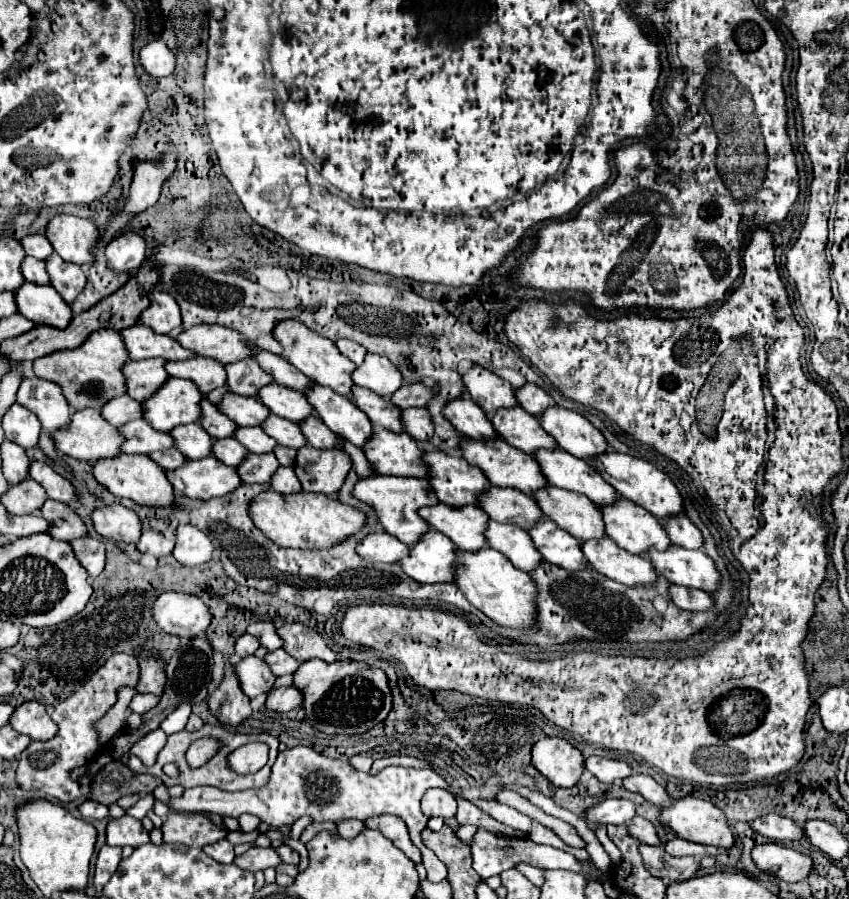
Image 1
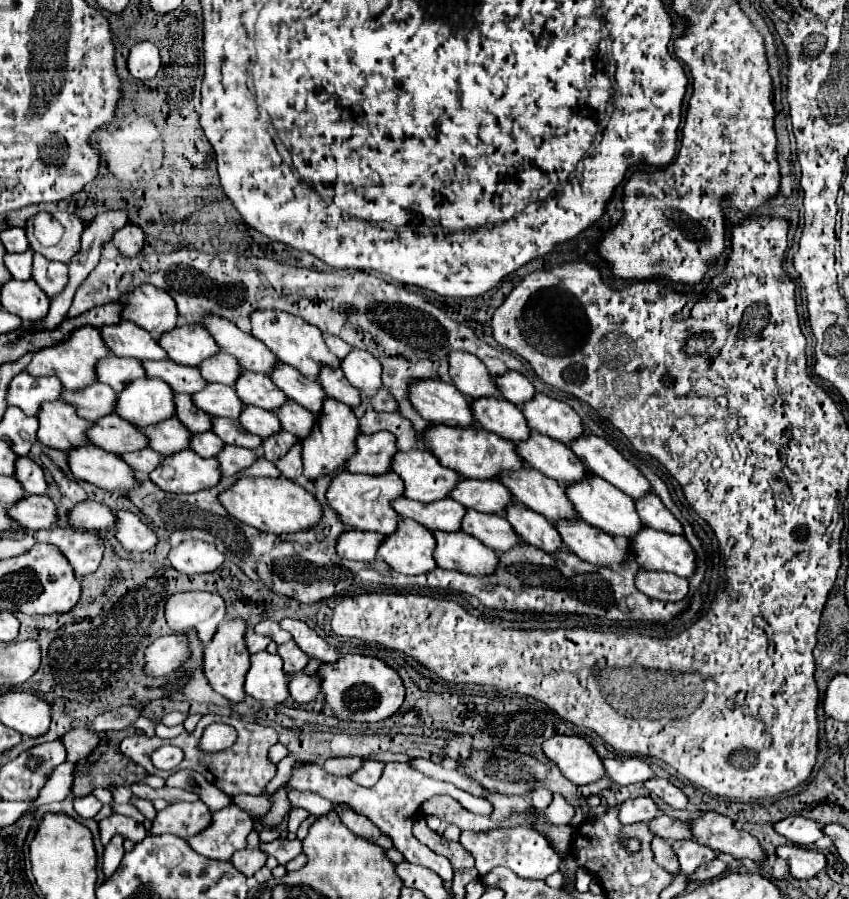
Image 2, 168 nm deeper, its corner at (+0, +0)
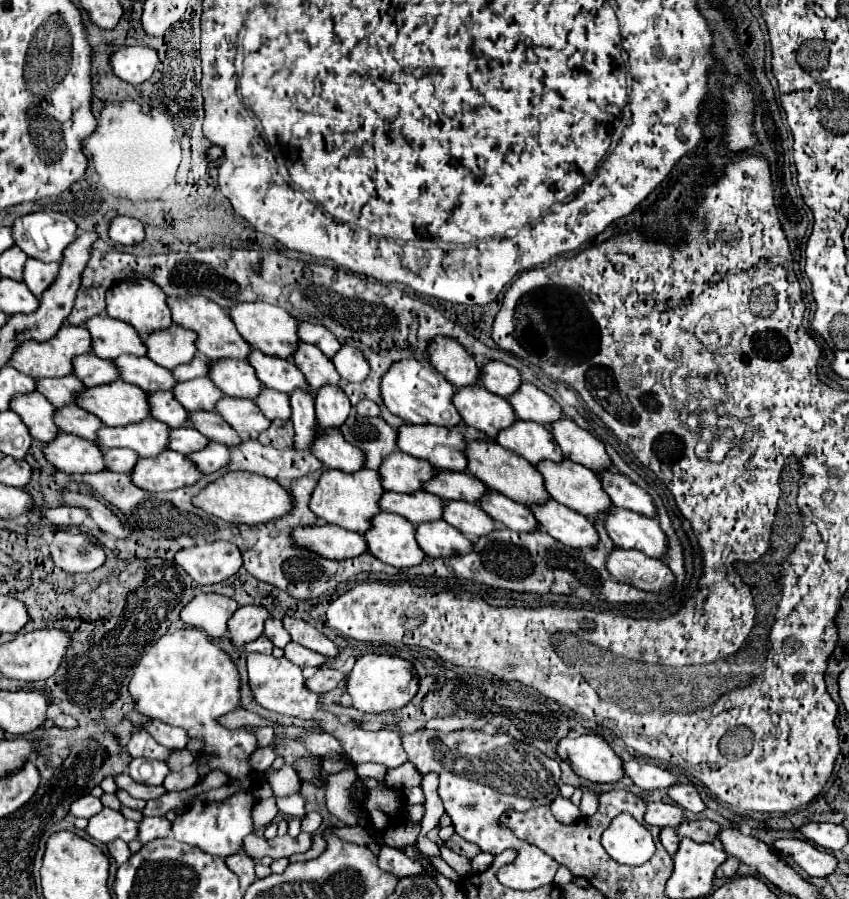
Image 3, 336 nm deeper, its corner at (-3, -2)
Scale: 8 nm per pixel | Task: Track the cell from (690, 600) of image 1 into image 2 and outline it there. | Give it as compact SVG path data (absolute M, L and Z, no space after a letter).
M639 569L635 575L635 587L651 599L681 601L687 597L687 579L665 571Z

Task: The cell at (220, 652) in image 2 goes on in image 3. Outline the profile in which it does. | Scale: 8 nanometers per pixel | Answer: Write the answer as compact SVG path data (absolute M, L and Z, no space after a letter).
M238 607L238 611L228 621L228 637L232 645L236 649L242 649L246 643L258 639L268 615L270 613L264 607Z

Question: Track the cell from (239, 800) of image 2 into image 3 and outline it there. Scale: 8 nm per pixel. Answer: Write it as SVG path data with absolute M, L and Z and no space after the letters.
M284 765L280 771L270 771L270 769L268 769L266 781L270 783L276 799L288 797L288 795L298 793L298 791L302 789L302 781L300 781L298 773L296 773L290 765Z

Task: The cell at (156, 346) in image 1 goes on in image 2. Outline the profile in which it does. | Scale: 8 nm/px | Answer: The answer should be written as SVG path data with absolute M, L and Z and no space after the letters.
M121 319L117 325L105 325L99 329L103 343L117 357L135 359L167 359L165 351L157 347L157 341L133 321Z

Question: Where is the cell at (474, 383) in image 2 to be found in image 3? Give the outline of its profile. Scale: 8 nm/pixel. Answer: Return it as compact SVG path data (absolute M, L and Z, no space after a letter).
M436 337L430 345L432 365L454 385L454 387L472 387L478 385L480 367L474 357L454 339Z

